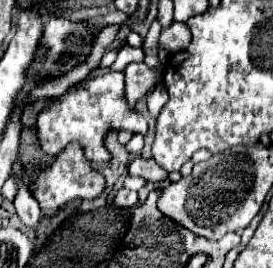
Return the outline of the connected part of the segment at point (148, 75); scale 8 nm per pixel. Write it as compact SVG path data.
M144 62L130 64L124 72L126 72L126 96L128 96L128 103L132 108L135 106L136 100L144 98L160 82L158 72L148 68Z

